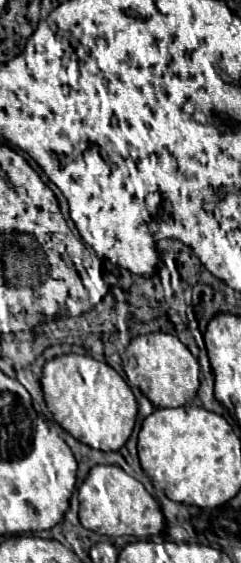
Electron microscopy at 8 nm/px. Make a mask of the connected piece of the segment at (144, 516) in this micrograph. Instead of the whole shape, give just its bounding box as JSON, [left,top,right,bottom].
[79,465,165,537]

